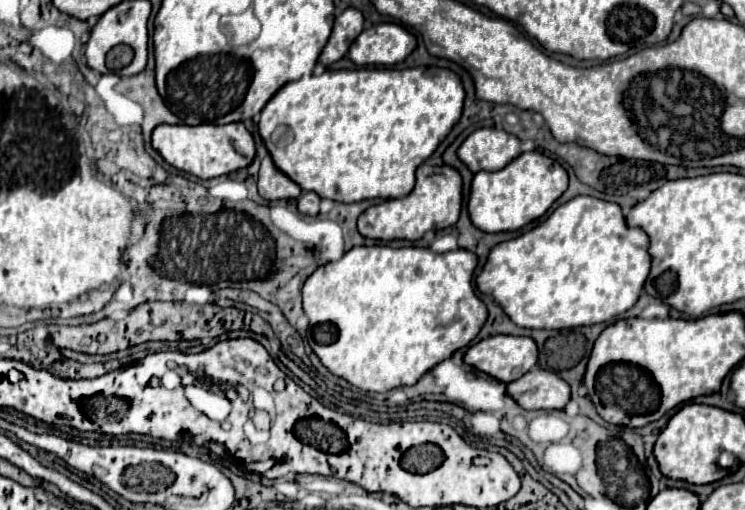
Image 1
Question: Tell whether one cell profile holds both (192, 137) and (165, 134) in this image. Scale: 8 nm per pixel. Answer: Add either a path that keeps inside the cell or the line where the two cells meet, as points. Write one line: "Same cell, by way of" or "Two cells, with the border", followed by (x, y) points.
Same cell, by way of (179, 135)

